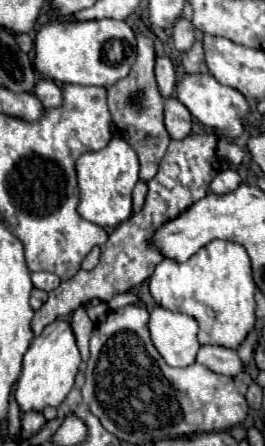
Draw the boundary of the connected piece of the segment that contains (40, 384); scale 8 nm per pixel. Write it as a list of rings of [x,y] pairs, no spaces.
[[[56,319],[38,337],[34,337],[24,355],[22,375],[16,387],[16,403],[20,405],[20,411],[42,413],[46,407],[58,407],[70,393],[78,367],[80,367],[80,353],[70,323],[64,319]]]

